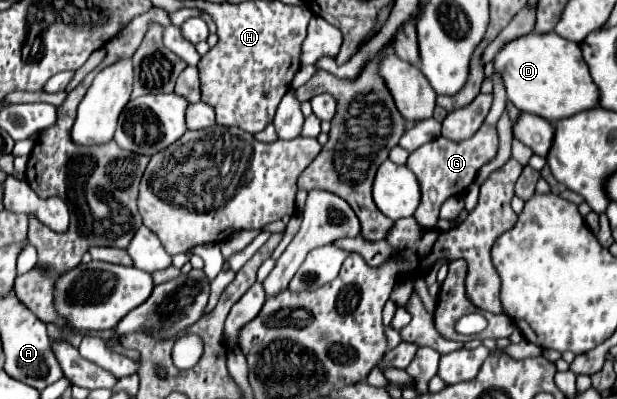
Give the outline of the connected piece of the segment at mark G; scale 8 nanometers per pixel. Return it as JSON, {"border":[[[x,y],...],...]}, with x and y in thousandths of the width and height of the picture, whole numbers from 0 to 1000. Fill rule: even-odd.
{"border":[[[781,311],[778,326],[749,356],[729,356],[723,346],[707,346],[677,376],[671,376],[658,406],[658,416],[671,431],[681,461],[681,516],[671,531],[671,546],[677,561],[690,571],[703,571],[710,556],[710,531],[713,516],[729,496],[729,491],[749,491],[752,476],[768,456],[775,426],[791,411],[797,396],[804,396],[807,381],[807,336],[804,316]]]}

